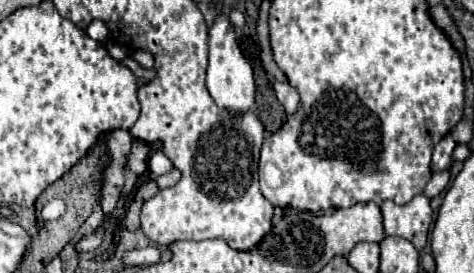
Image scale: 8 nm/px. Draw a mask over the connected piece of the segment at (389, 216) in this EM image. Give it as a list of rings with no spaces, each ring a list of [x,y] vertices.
[[[424,194],[414,196],[404,206],[398,206],[392,200],[384,200],[380,210],[382,210],[386,236],[400,236],[412,240],[412,244],[418,250],[426,246],[428,230],[432,222],[432,208],[430,208],[430,200]]]

